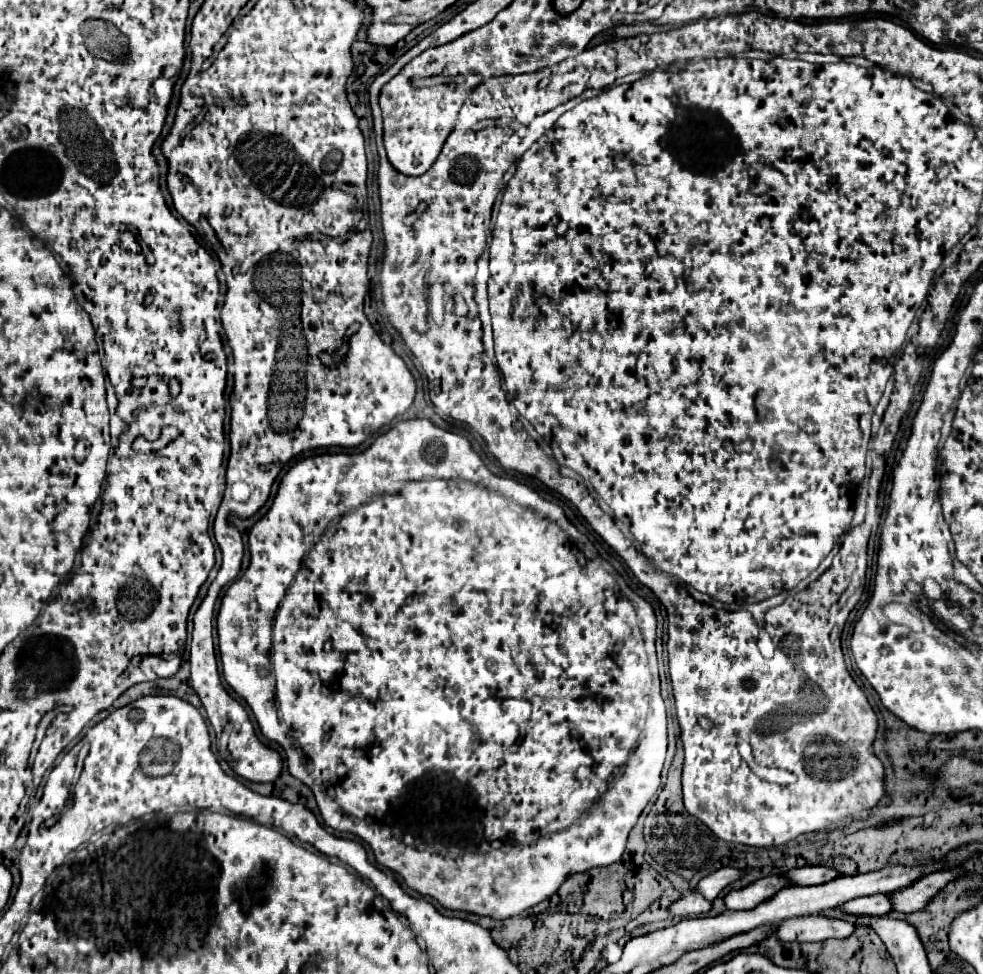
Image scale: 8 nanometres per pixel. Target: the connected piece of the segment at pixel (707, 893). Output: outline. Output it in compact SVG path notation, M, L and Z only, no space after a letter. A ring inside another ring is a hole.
M722 867L710 875L706 875L704 879L700 879L700 883L694 887L694 891L700 891L708 901L714 901L718 897L718 893L732 883L734 879L738 879L742 875L740 869L732 869L732 867Z

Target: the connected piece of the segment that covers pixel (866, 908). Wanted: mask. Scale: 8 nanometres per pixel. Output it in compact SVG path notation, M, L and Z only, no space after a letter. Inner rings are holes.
M870 895L870 897L860 897L860 899L850 899L848 903L842 903L838 907L846 915L886 915L892 911L892 905L888 901L888 895Z

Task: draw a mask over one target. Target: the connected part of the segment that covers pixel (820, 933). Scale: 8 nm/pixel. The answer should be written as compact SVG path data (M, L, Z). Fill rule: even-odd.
M808 915L786 919L778 923L774 935L780 941L824 941L828 937L848 937L852 935L852 923L846 919L828 919L828 915Z

